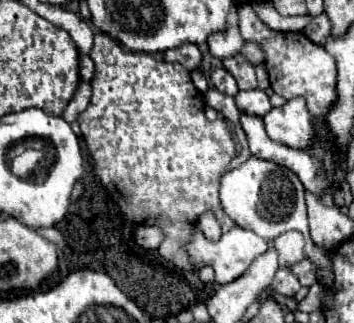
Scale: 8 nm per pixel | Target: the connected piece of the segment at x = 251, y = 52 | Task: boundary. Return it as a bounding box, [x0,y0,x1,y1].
[241,42,265,66]

